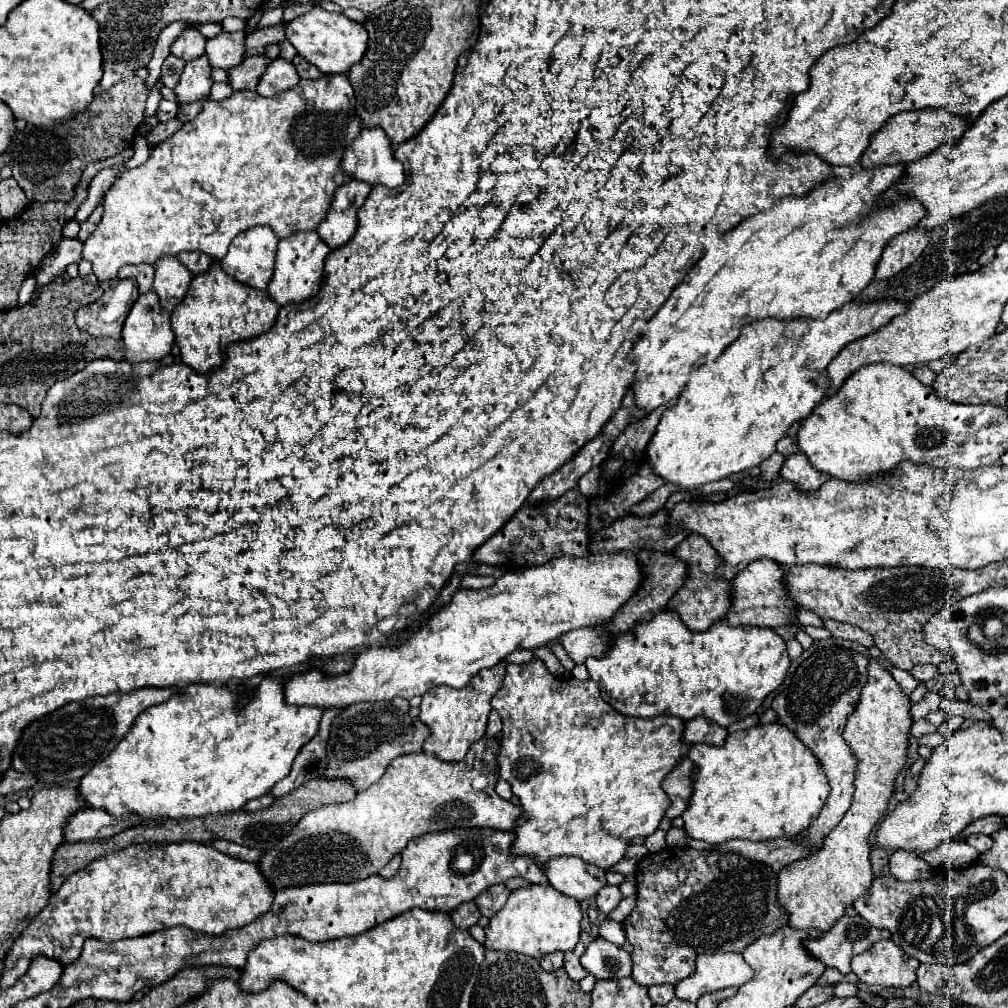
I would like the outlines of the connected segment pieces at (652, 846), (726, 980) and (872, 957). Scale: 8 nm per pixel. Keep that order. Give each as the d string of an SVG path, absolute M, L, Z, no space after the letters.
M657 829L654 834L648 836L645 839L645 846L650 853L659 852L660 850L663 850L667 847L665 837L666 832L661 829Z
M704 954L696 960L696 970L676 984L676 998L698 1002L700 996L730 986L742 986L752 972L742 954Z
M880 940L868 952L854 956L852 972L860 982L888 988L904 988L916 980L920 962L908 956L892 940Z

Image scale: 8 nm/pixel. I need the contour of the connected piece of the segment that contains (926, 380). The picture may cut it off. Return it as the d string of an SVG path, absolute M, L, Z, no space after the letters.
M920 366L920 368L916 368L916 370L914 370L914 376L916 376L922 384L928 384L928 386L932 386L934 380L936 380L936 374L934 374L928 366Z

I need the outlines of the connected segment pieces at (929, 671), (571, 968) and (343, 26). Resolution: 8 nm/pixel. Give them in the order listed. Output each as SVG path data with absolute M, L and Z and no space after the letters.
M932 664L914 666L914 668L910 670L910 674L912 674L916 680L920 680L920 682L926 682L926 680L930 680L930 678L934 678L934 676L938 674L938 668L936 668L936 666L932 666Z
M576 944L576 948L572 952L566 952L564 954L564 970L566 974L574 980L574 982L580 982L588 972L580 966L580 956L584 954L586 946L584 944Z
M314 8L300 18L294 18L286 26L286 38L298 50L300 56L310 60L310 64L318 66L324 74L346 74L354 64L358 64L368 50L368 32L362 24L346 18L344 14L326 12L322 8Z

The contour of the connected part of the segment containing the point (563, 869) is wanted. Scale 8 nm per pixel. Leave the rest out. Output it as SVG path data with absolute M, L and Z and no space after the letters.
M574 856L550 860L550 864L544 868L544 874L558 892L576 898L578 902L596 896L606 886L602 868L586 864Z

